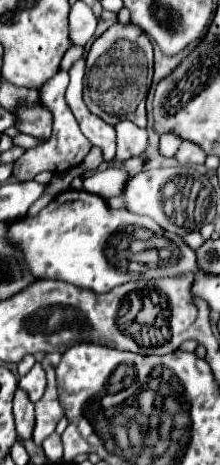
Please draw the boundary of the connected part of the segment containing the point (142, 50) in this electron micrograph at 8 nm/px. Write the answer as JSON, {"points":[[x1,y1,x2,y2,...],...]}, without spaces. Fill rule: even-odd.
{"points":[[117,21,99,39,95,39,95,43,87,51,85,59,87,59,87,71,89,71,89,85,85,81,83,99,85,99,87,107,95,115,103,117,107,123,115,125,121,121,117,115,123,115,123,119,131,119,139,127,145,127,145,123,147,123,145,95,151,87,153,78,153,45,151,45,149,37,145,35,145,31,141,31,133,23,123,25],[89,91,91,91,91,97,89,97]]}

